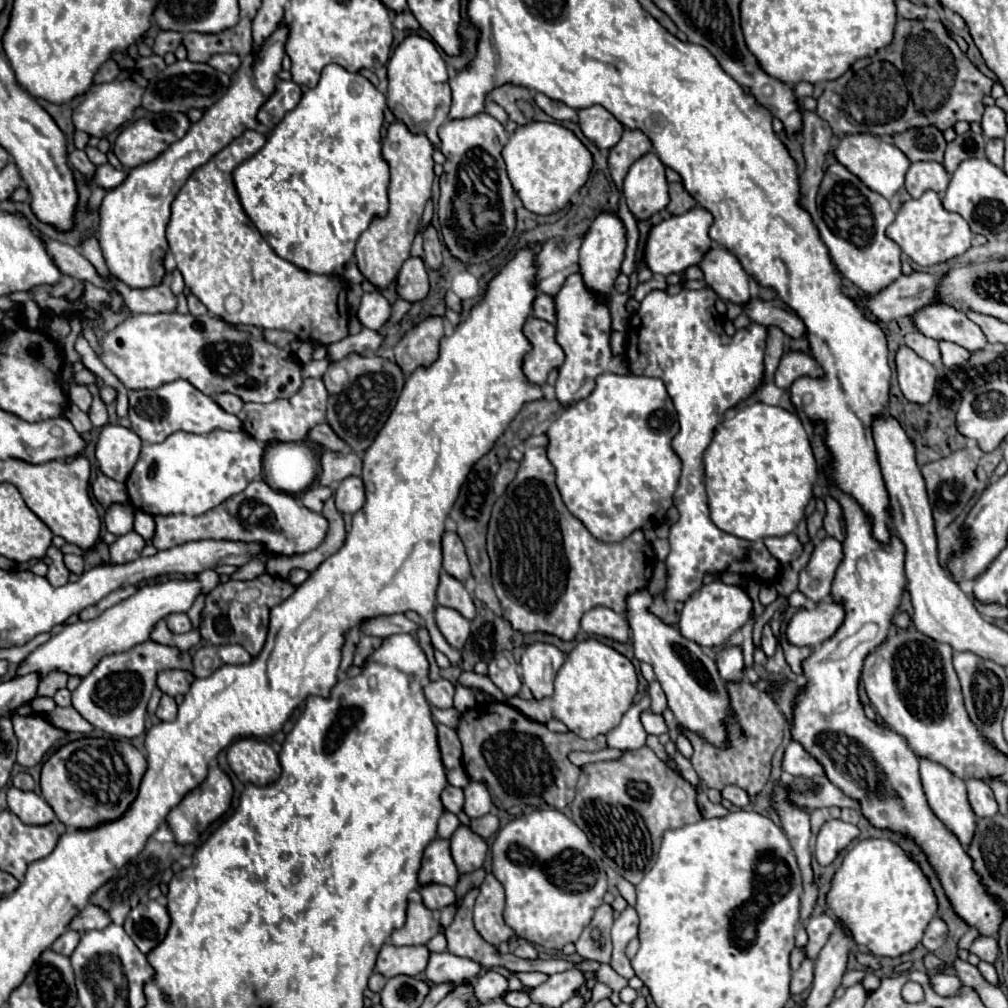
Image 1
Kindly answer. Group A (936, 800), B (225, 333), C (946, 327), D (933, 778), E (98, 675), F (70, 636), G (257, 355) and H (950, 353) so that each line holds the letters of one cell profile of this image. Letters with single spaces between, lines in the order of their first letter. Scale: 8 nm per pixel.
A D
B G
C
E
F
H

